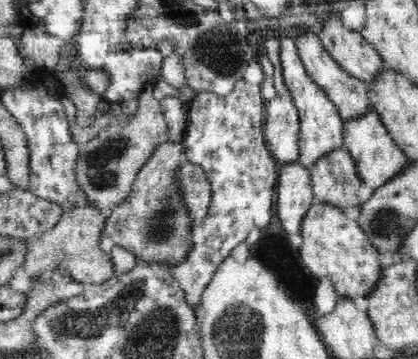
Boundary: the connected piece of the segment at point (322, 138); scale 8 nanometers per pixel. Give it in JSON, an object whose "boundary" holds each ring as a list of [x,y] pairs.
{"boundary":[[[289,31],[289,38],[281,36],[281,50],[278,56],[281,61],[283,71],[283,81],[291,91],[293,102],[298,110],[300,118],[300,152],[298,160],[305,166],[311,168],[321,156],[331,152],[331,150],[344,148],[343,119],[335,104],[323,89],[309,76],[305,65],[299,56],[294,36]]]}

